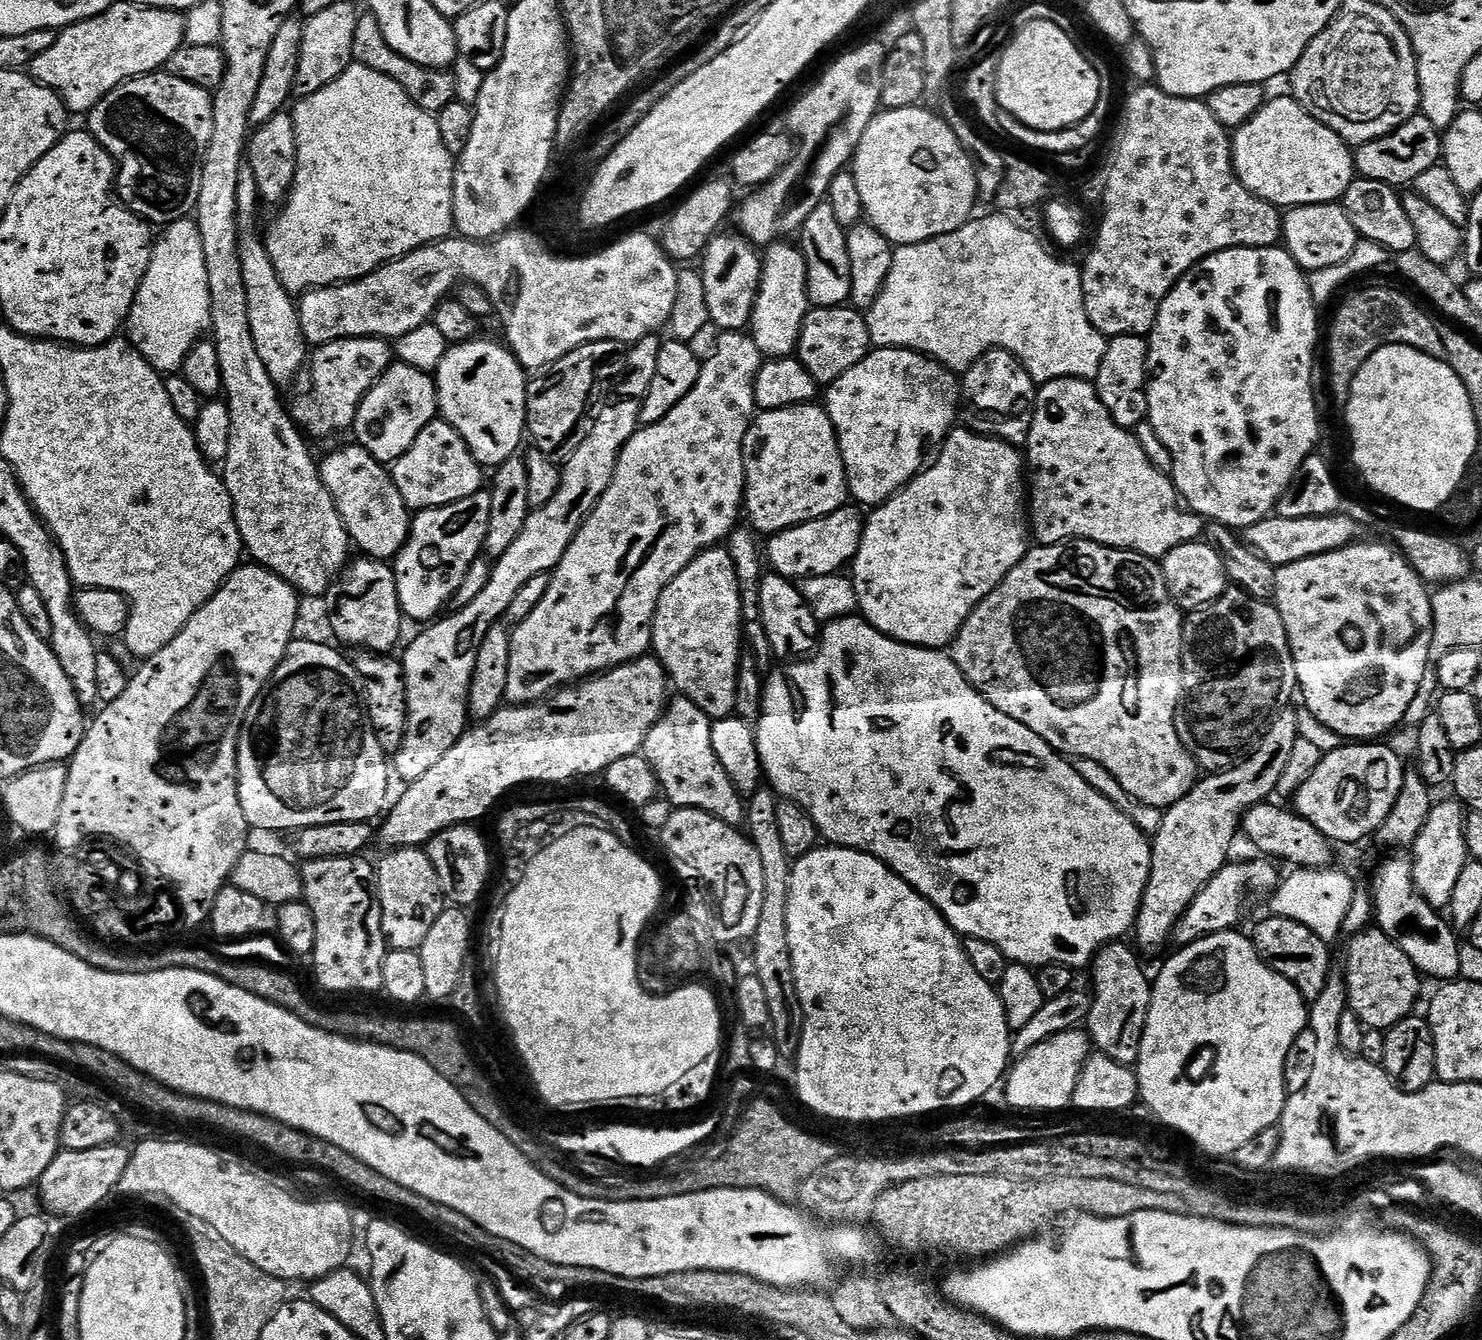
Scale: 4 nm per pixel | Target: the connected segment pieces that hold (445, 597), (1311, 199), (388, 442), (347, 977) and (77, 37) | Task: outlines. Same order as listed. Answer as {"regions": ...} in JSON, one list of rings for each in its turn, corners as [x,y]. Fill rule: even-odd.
{"regions":[[[[481,490],[470,494],[470,498],[462,498],[462,502],[415,513],[411,521],[408,541],[404,543],[403,550],[396,555],[394,561],[398,602],[409,621],[432,622],[445,611],[444,607],[447,609],[451,605],[452,595],[460,589],[466,578],[466,570],[470,570],[470,566],[481,555],[486,530],[490,526],[490,491]]],[[[1291,95],[1269,99],[1231,137],[1232,161],[1238,178],[1258,198],[1275,204],[1281,210],[1310,206],[1311,204],[1335,204],[1357,175],[1353,149],[1334,130],[1330,130],[1318,118],[1314,118]]],[[[393,362],[362,398],[354,425],[354,440],[379,464],[391,466],[410,450],[410,446],[414,446],[414,438],[418,438],[418,434],[422,434],[437,416],[435,379],[427,372],[414,370],[414,366]]],[[[363,855],[347,856],[346,858],[318,858],[317,860],[305,860],[299,869],[301,882],[304,883],[304,903],[310,906],[310,910],[314,914],[314,930],[316,931],[316,941],[314,942],[314,950],[310,957],[310,963],[316,967],[316,980],[319,986],[334,994],[348,994],[350,992],[368,992],[379,993],[383,987],[382,982],[382,966],[386,962],[390,945],[387,938],[384,937],[384,927],[382,926],[382,906],[380,905],[380,895],[378,894],[378,886],[376,885],[376,868],[370,861],[364,860]]],[[[114,2],[106,11],[99,12],[98,15],[92,16],[88,20],[79,20],[76,24],[71,24],[69,28],[63,29],[57,35],[54,46],[50,46],[50,50],[46,50],[44,53],[38,54],[38,58],[34,58],[34,62],[30,66],[30,75],[40,84],[44,84],[46,87],[60,93],[69,113],[84,112],[83,114],[88,114],[91,113],[94,106],[98,106],[98,102],[102,102],[102,98],[106,98],[106,94],[110,94],[110,90],[114,90],[120,84],[124,84],[127,80],[135,80],[137,76],[151,76],[159,73],[167,65],[169,58],[174,54],[174,50],[181,48],[184,43],[186,43],[184,38],[184,16],[179,11],[170,8],[143,8],[138,2],[132,2],[132,4]]]]}

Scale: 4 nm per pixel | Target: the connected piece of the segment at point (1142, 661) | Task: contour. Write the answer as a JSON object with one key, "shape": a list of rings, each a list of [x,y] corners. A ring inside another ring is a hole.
{"shape":[[[1075,539],[1071,542],[1063,544],[1046,544],[1043,546],[1033,547],[1022,558],[1022,562],[1018,562],[1018,566],[1014,566],[1014,570],[1010,570],[1010,574],[1006,574],[1004,581],[991,592],[983,602],[977,606],[970,614],[970,618],[960,628],[960,632],[956,635],[955,640],[950,645],[950,655],[952,661],[962,670],[962,674],[969,680],[976,689],[998,710],[1002,710],[1002,714],[1006,714],[1010,718],[1014,718],[1018,722],[1022,722],[1022,726],[1026,726],[1030,730],[1034,730],[1034,734],[1041,736],[1047,744],[1052,747],[1055,752],[1059,752],[1068,758],[1090,758],[1094,762],[1098,762],[1098,766],[1106,766],[1106,770],[1110,770],[1110,774],[1114,774],[1114,778],[1118,778],[1118,783],[1126,789],[1129,794],[1134,794],[1134,798],[1138,798],[1138,802],[1146,802],[1146,806],[1154,806],[1155,808],[1163,808],[1165,810],[1172,807],[1182,798],[1186,798],[1190,794],[1190,790],[1196,785],[1198,779],[1198,765],[1195,758],[1186,750],[1186,746],[1178,738],[1178,730],[1176,729],[1176,709],[1180,706],[1180,701],[1184,695],[1184,621],[1185,613],[1172,600],[1170,590],[1166,586],[1166,578],[1164,577],[1163,567],[1153,557],[1143,556],[1137,552],[1125,552],[1123,548],[1105,548],[1103,544],[1094,544],[1090,540]]]}

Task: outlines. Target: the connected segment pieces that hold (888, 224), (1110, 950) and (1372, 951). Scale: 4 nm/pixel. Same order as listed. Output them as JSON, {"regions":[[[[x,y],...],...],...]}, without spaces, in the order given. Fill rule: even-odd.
{"regions":[[[[917,106],[915,108],[889,108],[877,112],[876,117],[870,122],[870,126],[866,126],[866,134],[862,134],[862,142],[857,146],[856,155],[853,156],[850,165],[851,174],[856,180],[856,188],[862,193],[862,206],[864,207],[867,223],[871,224],[873,228],[877,228],[893,246],[917,244],[918,242],[933,240],[942,234],[950,234],[973,219],[974,213],[977,211],[977,209],[975,210],[976,204],[978,205],[976,186],[977,165],[974,163],[973,157],[969,151],[962,146],[962,142],[955,136],[954,130],[952,130],[948,122],[944,120],[944,117],[935,111],[932,113],[930,109],[924,107],[925,106]]],[[[1124,942],[1106,945],[1090,965],[1092,1009],[1086,1021],[1086,1031],[1092,1038],[1095,1051],[1114,1058],[1114,1062],[1132,1066],[1140,1056],[1153,981],[1136,961],[1137,953],[1126,945]]],[[[1369,926],[1347,943],[1348,957],[1344,960],[1342,971],[1348,991],[1348,1007],[1358,1014],[1365,1029],[1387,1030],[1413,1015],[1417,1011],[1416,999],[1420,996],[1422,976],[1387,932]]]]}

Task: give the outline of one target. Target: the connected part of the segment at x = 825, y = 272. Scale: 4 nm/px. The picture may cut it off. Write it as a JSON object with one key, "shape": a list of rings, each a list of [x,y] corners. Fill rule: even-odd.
{"shape":[[[825,202],[819,204],[798,233],[798,247],[804,254],[808,271],[808,298],[817,308],[838,308],[850,300],[850,250],[846,250],[848,233],[838,226],[838,217]]]}

